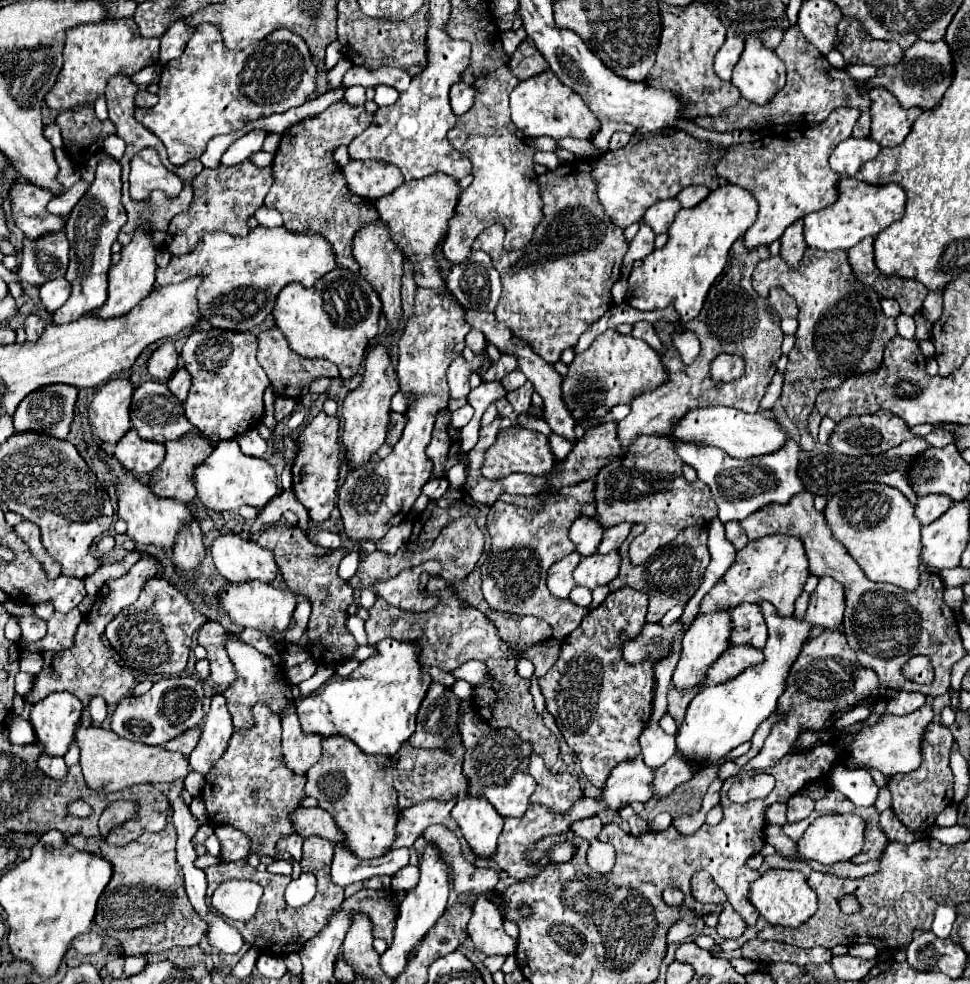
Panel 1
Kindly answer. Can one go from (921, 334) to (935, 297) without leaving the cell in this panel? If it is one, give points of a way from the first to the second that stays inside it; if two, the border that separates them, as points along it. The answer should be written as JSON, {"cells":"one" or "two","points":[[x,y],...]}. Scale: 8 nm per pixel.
{"cells":"two","points":[[921,313],[923,314],[923,317],[926,318],[926,320],[929,320],[931,323],[933,323]]}

